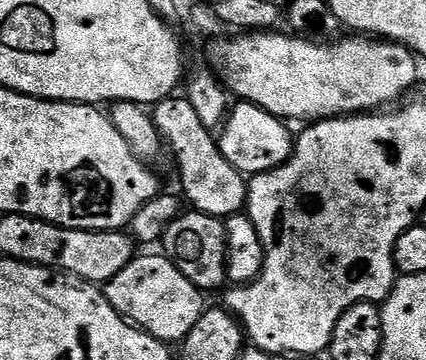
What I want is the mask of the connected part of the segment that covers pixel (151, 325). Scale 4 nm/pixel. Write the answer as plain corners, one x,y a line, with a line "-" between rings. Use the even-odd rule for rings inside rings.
164,253
134,257
110,282
104,283
105,299
116,308
121,317
132,322
152,338
166,344
177,344
186,338
200,320
207,303
197,289

